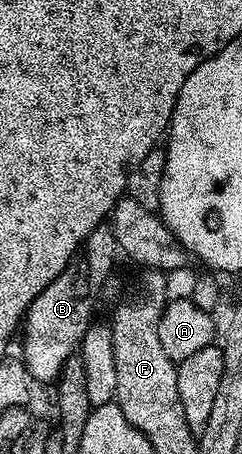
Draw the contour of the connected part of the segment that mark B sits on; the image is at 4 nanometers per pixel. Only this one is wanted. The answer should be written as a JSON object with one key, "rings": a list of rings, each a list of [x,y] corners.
{"rings":[[[99,226],[88,234],[70,265],[30,304],[20,332],[20,355],[30,372],[31,381],[57,381],[64,362],[79,351],[84,334],[95,319],[94,303],[106,284],[106,275],[114,268],[114,259],[119,256],[120,249],[111,229]]]}

